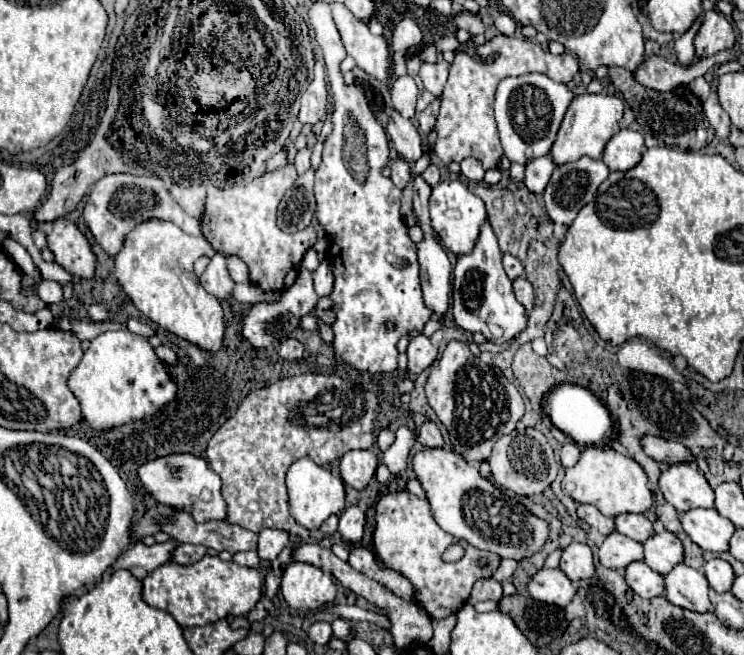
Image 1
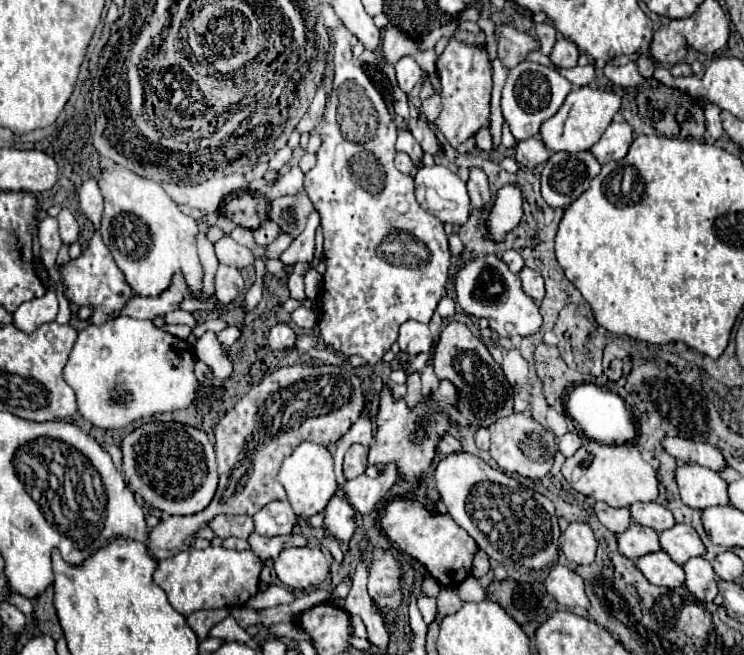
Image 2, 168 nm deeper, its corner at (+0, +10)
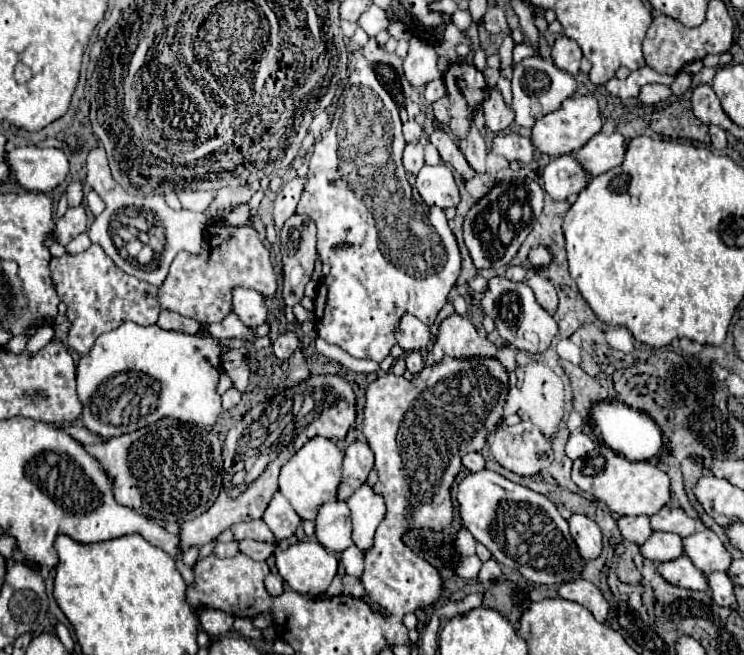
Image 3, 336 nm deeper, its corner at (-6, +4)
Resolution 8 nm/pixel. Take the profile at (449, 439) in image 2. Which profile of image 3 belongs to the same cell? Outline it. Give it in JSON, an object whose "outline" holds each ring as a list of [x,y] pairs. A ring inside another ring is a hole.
{"outline":[[[470,452],[462,458],[464,466],[470,470],[470,472],[480,472],[484,468],[484,456],[480,452]]]}

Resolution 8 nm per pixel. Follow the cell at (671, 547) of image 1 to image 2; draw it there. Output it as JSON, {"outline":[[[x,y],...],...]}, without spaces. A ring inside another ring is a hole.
{"outline":[[[674,524],[672,528],[660,532],[658,540],[660,540],[660,548],[680,566],[688,558],[704,554],[704,544],[700,536],[688,524]]]}

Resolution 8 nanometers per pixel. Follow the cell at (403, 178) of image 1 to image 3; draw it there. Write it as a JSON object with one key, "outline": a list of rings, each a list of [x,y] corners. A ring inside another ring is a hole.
{"outline":[[[420,142],[406,144],[404,148],[404,168],[410,174],[418,174],[418,170],[424,166],[424,146]]]}

